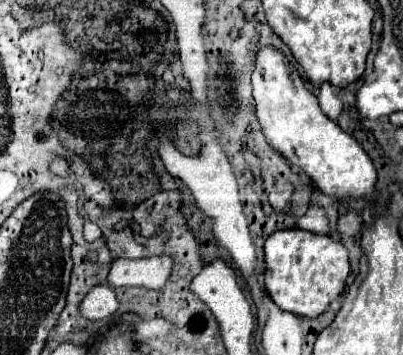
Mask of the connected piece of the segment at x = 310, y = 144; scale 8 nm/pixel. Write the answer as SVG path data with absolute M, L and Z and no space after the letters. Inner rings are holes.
M272 45L256 51L256 69L252 73L256 117L268 143L290 163L294 169L306 173L318 189L332 197L366 197L372 199L376 185L376 169L366 151L356 139L344 133L332 119L318 107L312 91L304 89L304 81L296 67L284 53Z

